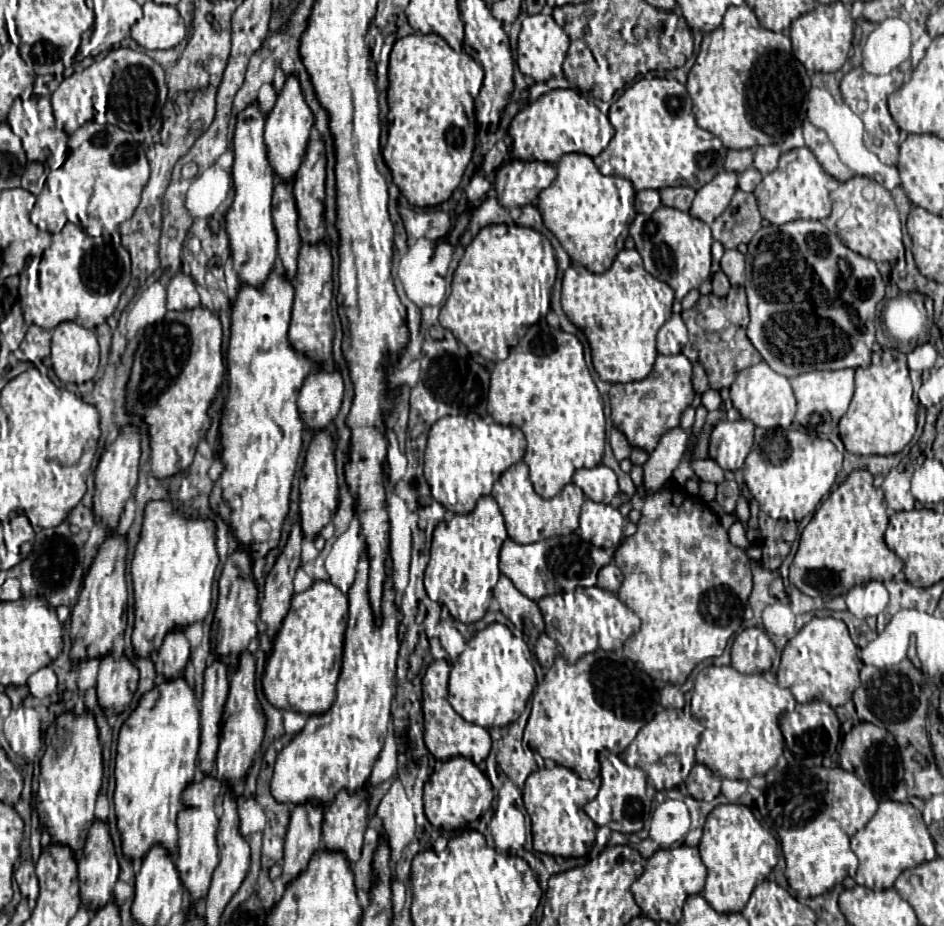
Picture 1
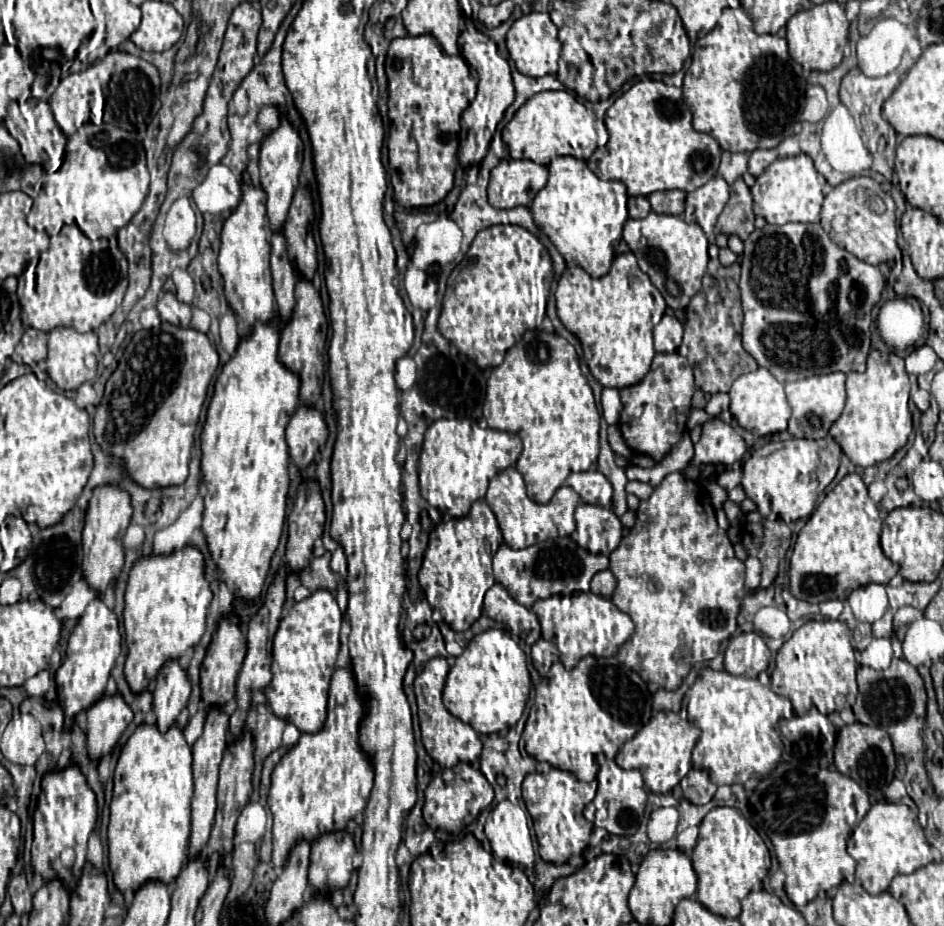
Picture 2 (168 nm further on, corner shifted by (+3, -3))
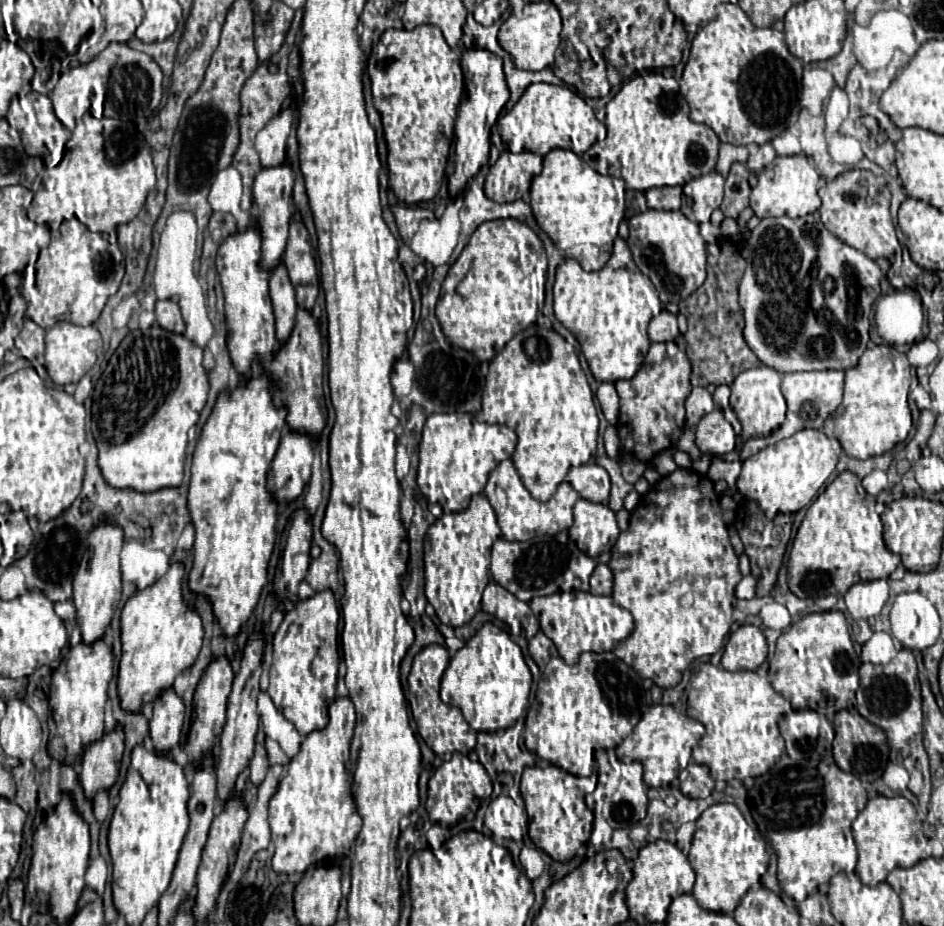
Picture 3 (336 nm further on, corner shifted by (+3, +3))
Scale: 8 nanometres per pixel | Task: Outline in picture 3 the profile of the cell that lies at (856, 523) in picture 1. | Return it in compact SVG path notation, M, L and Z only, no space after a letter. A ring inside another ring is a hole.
M842 471L824 489L824 493L816 497L816 501L806 511L802 525L798 527L798 533L794 537L794 545L788 557L788 577L790 577L788 585L796 597L816 599L816 597L826 597L834 593L844 595L856 581L890 577L890 573L898 567L900 557L886 549L882 539L882 521L880 521L880 515L874 511L874 505L876 505L876 499L864 491L860 479L852 471Z

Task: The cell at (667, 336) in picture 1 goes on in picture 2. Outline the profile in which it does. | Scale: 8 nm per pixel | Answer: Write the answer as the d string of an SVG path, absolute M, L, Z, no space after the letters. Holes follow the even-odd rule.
M664 315L662 321L654 327L654 349L658 353L674 353L682 343L682 323L676 317Z

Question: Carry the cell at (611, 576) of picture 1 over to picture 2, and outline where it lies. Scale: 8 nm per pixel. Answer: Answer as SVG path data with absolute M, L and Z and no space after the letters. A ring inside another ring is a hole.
M608 569L602 571L602 573L596 573L592 577L592 583L590 583L590 591L592 593L602 595L602 597L612 597L614 589L616 589L616 579Z

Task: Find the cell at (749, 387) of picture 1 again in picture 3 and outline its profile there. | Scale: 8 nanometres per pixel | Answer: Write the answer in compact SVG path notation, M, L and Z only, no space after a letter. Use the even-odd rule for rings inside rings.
M760 365L748 371L742 371L732 387L732 395L730 395L730 407L734 409L738 421L742 423L742 437L750 439L750 437L768 437L774 429L778 429L784 423L784 415L786 415L786 399L780 391L780 383L782 377L780 373L776 373L774 369Z

